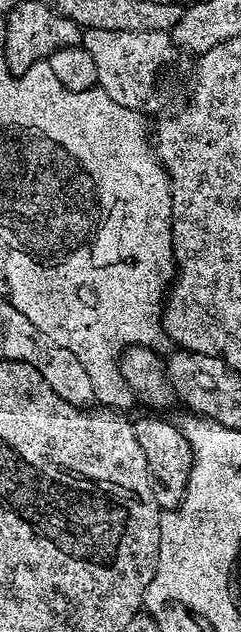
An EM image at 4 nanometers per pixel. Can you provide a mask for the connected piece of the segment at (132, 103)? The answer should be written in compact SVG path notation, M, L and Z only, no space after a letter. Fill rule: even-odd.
M86 28L81 45L97 64L97 87L117 105L150 113L163 103L163 71L167 71L181 56L170 34L165 31L118 31L117 29Z

